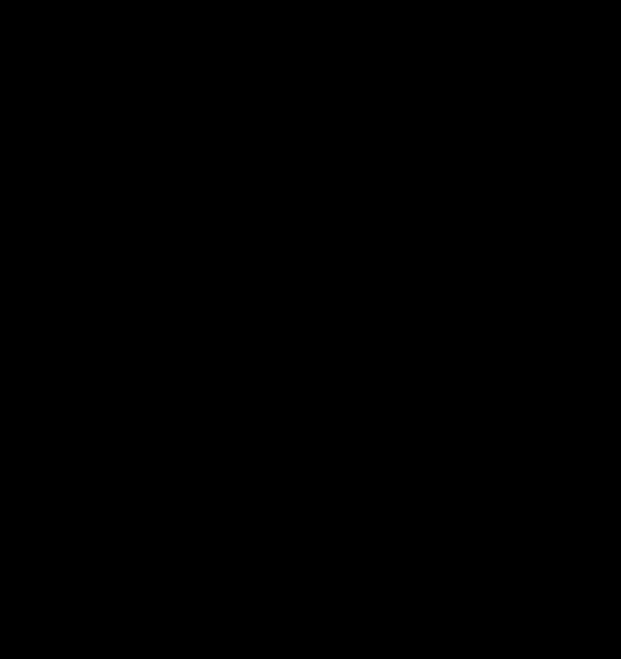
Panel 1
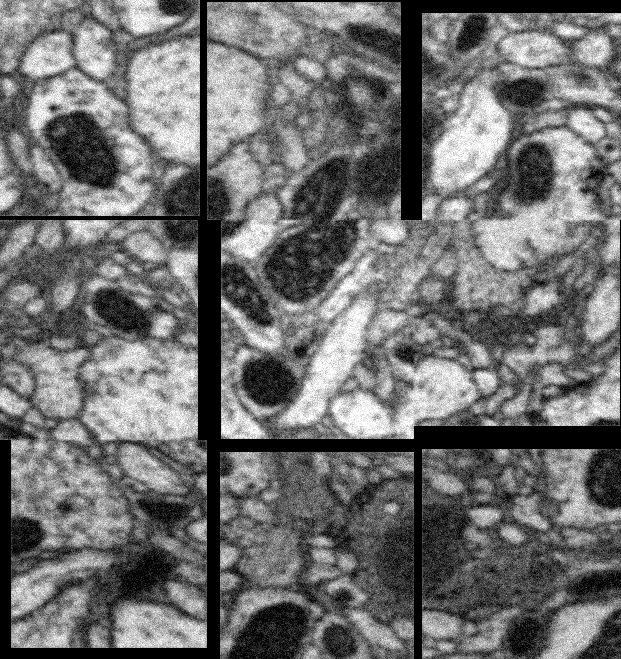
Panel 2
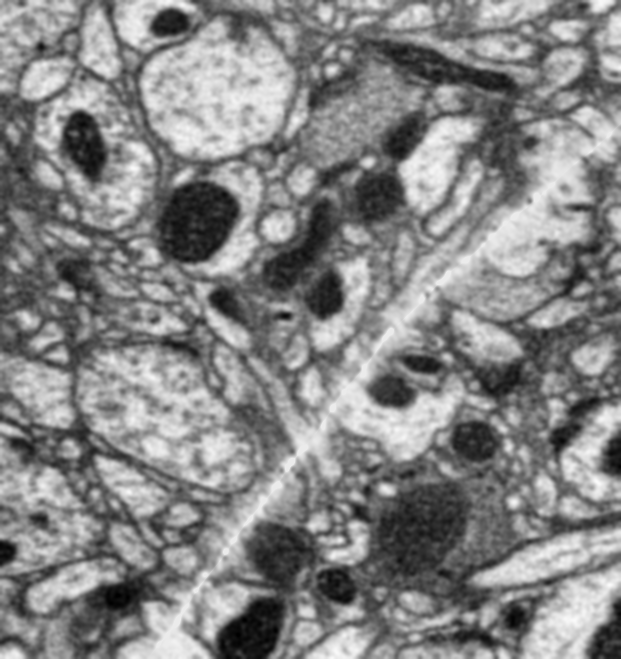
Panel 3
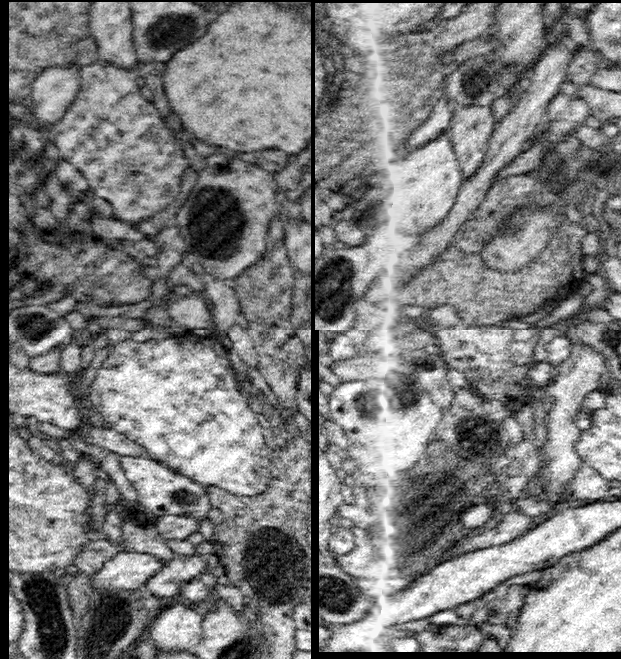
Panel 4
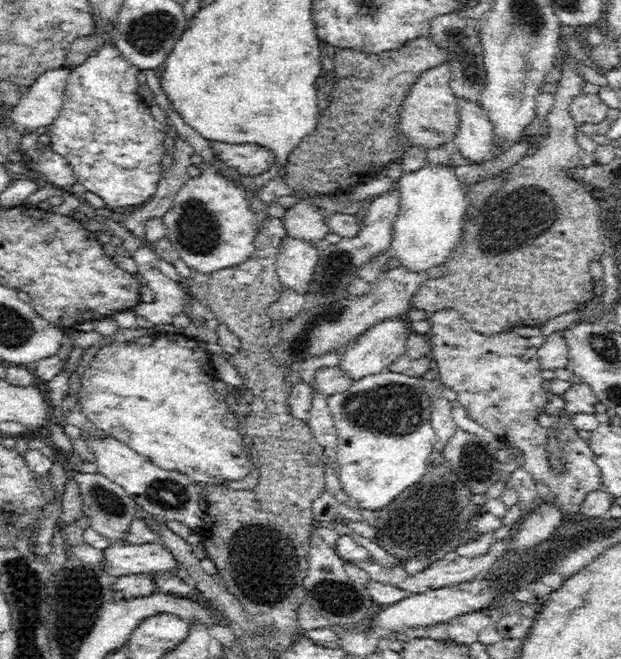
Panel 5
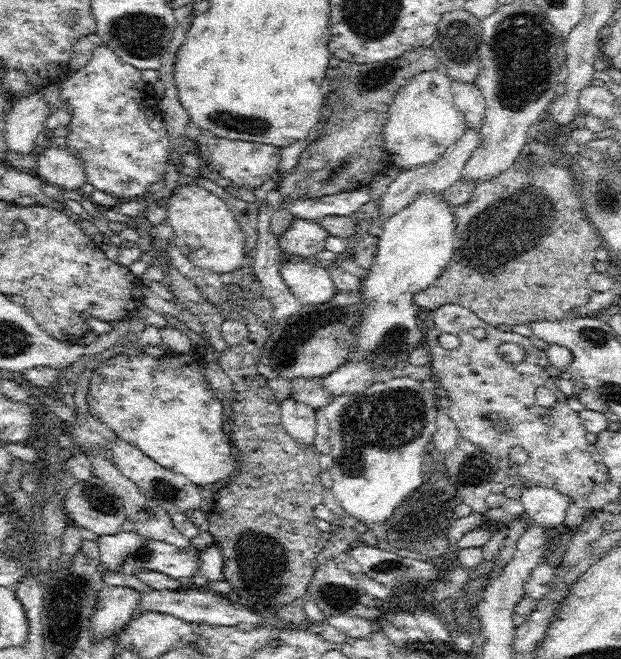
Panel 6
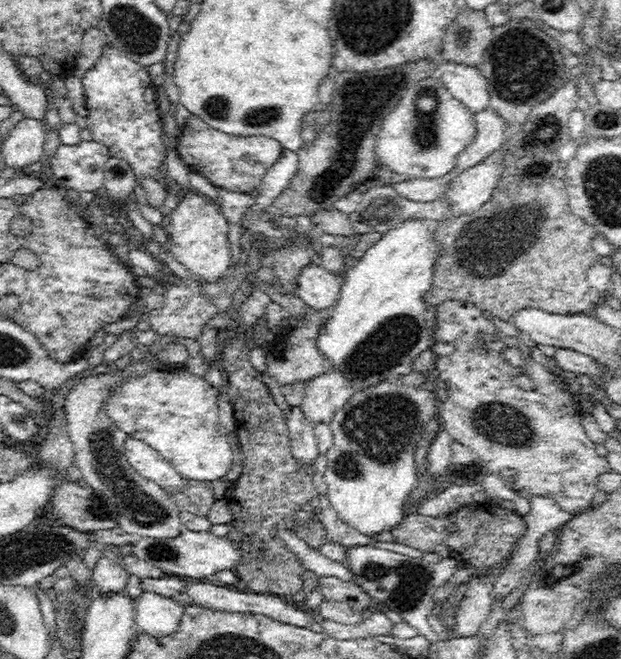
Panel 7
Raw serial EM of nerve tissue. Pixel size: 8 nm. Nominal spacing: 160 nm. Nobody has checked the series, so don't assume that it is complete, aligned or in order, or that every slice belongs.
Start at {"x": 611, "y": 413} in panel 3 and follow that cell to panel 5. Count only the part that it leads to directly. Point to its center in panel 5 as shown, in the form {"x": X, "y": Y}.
{"x": 619, "y": 452}

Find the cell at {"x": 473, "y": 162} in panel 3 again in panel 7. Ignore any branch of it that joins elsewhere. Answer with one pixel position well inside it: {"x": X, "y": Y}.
{"x": 468, "y": 85}

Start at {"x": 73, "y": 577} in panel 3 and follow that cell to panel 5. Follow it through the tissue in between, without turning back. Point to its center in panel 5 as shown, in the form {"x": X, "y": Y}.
{"x": 134, "y": 558}

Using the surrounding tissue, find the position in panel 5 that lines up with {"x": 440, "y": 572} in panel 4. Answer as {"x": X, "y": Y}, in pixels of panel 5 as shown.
{"x": 443, "y": 586}

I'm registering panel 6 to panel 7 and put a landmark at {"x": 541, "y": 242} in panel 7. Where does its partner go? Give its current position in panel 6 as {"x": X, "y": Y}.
{"x": 538, "y": 245}

